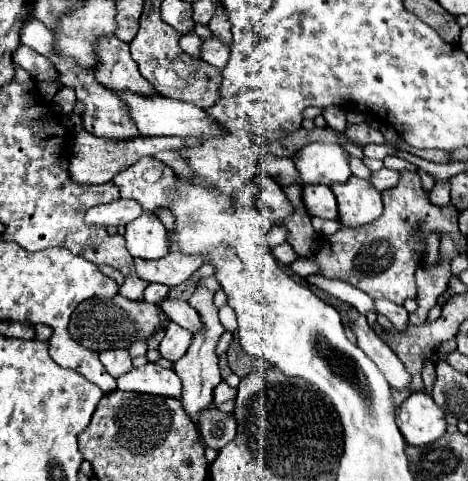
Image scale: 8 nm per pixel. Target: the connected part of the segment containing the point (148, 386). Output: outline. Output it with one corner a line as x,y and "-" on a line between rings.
146,362
140,368
132,368
118,380
118,390
160,394
160,396
180,396
180,378
174,370
162,368
156,362

